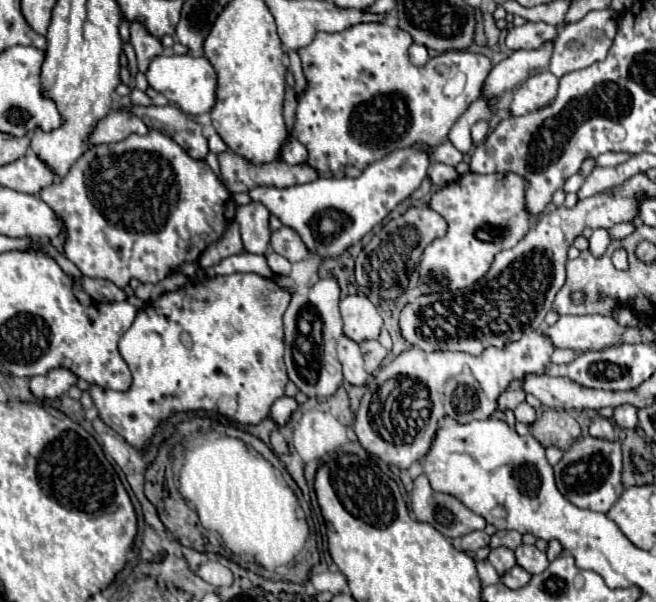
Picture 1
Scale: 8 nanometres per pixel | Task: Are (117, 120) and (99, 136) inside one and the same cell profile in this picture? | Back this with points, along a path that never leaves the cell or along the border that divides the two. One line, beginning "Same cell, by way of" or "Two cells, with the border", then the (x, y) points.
Same cell, by way of (106, 126)

